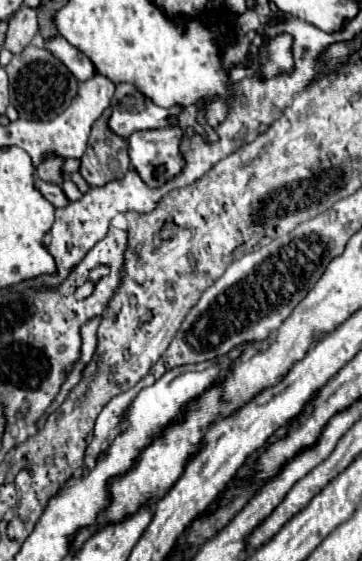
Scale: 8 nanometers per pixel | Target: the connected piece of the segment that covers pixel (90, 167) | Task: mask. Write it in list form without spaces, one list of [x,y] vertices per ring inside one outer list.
[[[122,83],[116,87],[116,95],[110,103],[110,107],[104,111],[104,115],[100,115],[100,119],[96,119],[96,123],[92,125],[92,133],[90,133],[90,139],[88,139],[88,149],[86,153],[82,155],[82,167],[80,167],[80,173],[82,177],[90,183],[90,187],[102,187],[104,183],[110,183],[112,179],[122,179],[128,169],[130,169],[130,159],[128,159],[128,143],[124,137],[120,135],[112,135],[112,131],[108,131],[108,115],[112,113],[112,107],[126,95],[132,95],[136,89],[128,83]]]

